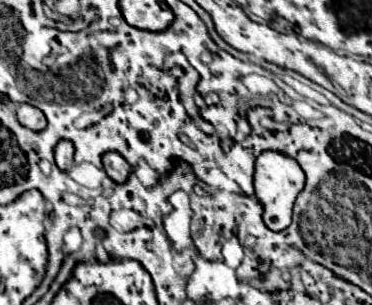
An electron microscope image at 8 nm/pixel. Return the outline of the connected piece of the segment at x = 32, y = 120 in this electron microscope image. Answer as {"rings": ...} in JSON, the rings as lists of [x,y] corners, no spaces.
{"rings":[[[21,103],[17,107],[17,119],[19,119],[21,125],[25,125],[31,131],[43,131],[47,127],[45,115],[37,107],[33,107],[29,103]]]}

